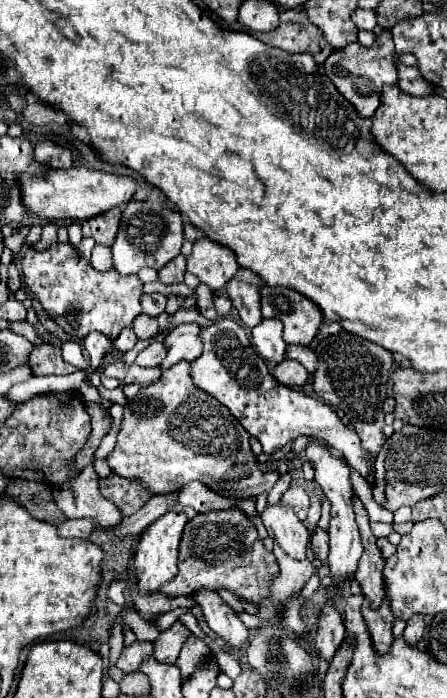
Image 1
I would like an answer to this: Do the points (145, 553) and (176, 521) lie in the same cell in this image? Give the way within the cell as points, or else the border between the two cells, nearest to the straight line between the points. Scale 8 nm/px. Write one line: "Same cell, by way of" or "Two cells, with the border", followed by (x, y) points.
Same cell, by way of (173, 539)

